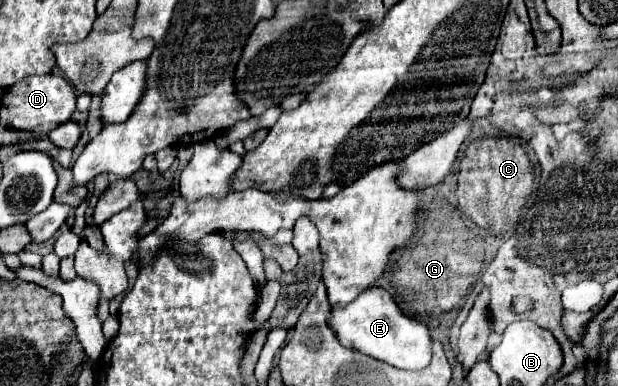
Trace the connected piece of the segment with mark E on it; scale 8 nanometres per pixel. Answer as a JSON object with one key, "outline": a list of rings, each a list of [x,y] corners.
{"outline":[[[367,288],[353,302],[331,306],[327,322],[341,344],[365,352],[367,356],[373,356],[395,368],[423,370],[431,360],[431,336],[427,326],[405,316],[393,302],[391,294],[383,288]]]}

